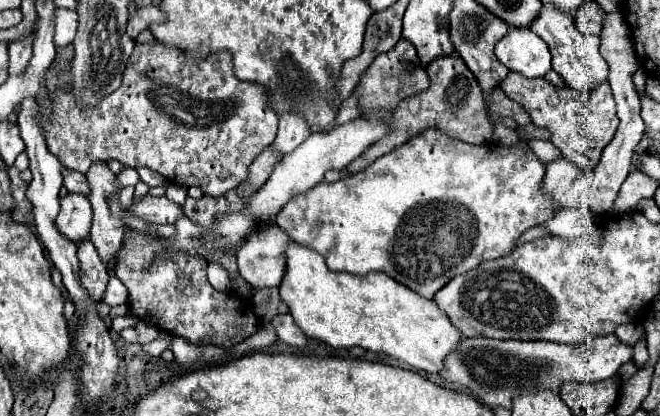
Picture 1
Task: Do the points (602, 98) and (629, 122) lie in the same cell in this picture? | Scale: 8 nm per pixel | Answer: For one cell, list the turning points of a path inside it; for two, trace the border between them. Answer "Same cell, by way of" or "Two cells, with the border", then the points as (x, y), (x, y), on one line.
Two cells, with the border (591, 174), (598, 166), (603, 148), (606, 148), (606, 145), (614, 138), (619, 125), (617, 106), (615, 106), (611, 85), (607, 80)

